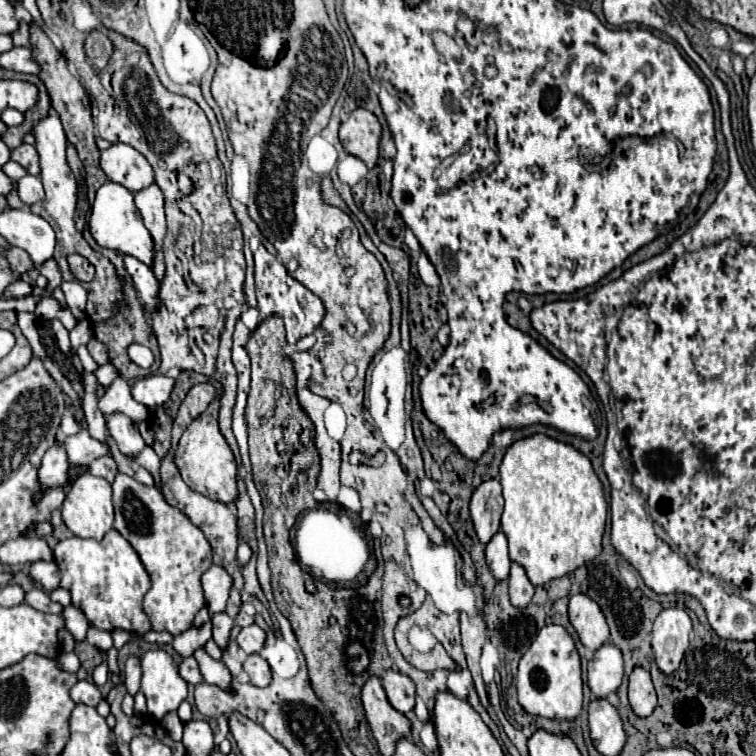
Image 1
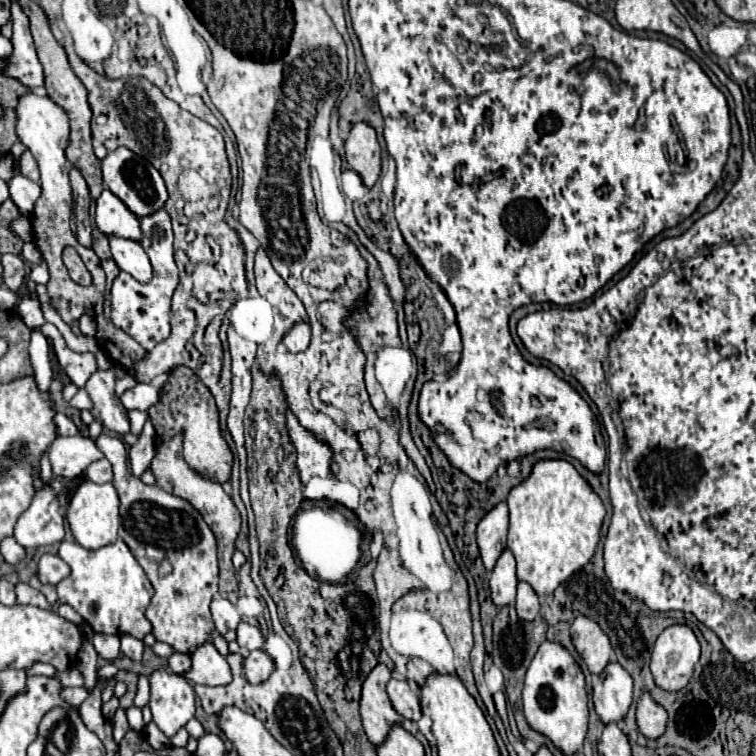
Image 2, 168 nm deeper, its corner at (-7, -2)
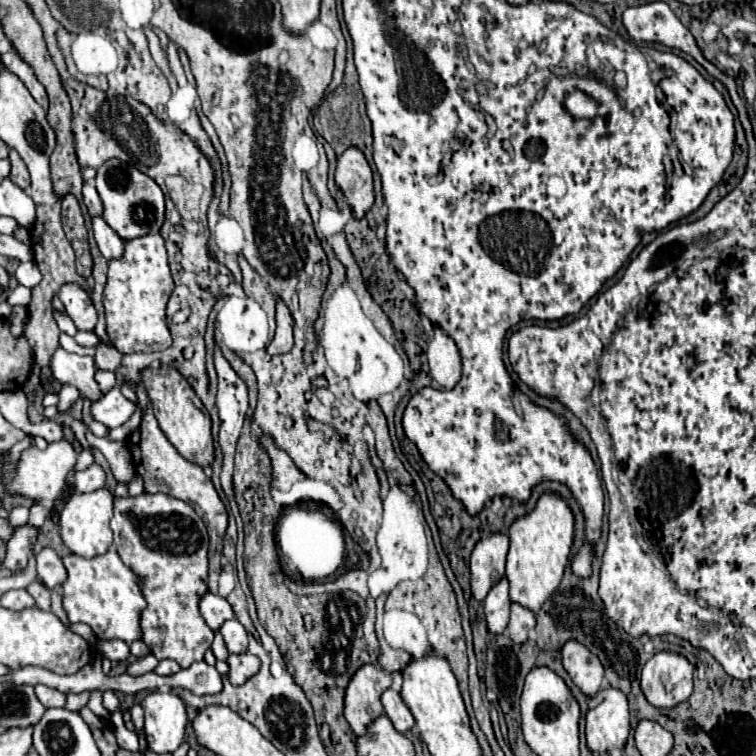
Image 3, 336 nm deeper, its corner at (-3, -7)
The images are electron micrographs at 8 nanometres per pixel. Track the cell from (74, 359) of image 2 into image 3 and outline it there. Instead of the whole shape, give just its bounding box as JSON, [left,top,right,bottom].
[57,386,79,412]

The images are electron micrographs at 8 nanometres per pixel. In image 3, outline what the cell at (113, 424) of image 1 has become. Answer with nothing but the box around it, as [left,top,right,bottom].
[51,348,103,402]

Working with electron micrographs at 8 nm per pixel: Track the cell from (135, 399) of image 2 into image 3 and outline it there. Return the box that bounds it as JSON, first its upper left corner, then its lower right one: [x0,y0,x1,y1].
[91,386,135,428]

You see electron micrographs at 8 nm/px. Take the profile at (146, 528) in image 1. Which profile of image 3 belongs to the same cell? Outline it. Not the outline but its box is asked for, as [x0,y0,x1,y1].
[111,494,213,668]

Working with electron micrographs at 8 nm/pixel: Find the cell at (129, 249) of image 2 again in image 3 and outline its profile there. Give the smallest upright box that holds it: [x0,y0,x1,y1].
[91,216,125,260]

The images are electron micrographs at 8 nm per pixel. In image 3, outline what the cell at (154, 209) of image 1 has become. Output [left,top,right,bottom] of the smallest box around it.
[105,234,173,354]

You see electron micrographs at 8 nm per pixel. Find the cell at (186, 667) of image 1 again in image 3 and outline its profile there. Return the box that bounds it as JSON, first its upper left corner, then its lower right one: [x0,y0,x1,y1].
[153,660,179,676]

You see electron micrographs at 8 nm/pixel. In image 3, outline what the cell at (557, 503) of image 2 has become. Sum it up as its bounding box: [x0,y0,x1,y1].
[505,494,573,614]

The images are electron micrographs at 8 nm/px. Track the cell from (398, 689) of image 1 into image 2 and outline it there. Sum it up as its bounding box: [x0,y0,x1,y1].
[387,679,421,721]

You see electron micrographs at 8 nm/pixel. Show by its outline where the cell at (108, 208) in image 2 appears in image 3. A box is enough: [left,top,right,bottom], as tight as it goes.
[83,182,103,216]

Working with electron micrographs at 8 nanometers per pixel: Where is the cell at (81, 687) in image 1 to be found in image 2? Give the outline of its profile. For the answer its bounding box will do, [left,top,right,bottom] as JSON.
[63,687,89,707]

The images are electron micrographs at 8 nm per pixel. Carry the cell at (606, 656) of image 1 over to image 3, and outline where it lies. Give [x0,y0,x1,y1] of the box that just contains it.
[585,688,629,754]

